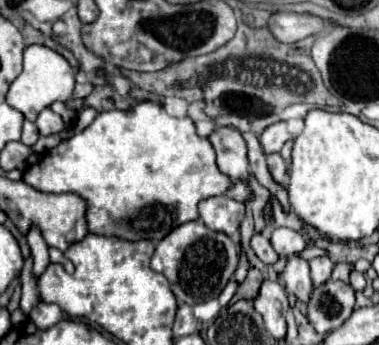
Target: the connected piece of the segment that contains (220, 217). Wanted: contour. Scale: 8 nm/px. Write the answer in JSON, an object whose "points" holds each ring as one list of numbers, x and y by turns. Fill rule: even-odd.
{"points":[[224,194,202,200,198,204,198,210,200,210,200,220,210,230,216,230,216,232,222,232,228,236,232,236,238,230,242,218,244,218,244,204,238,200,232,200]]}

